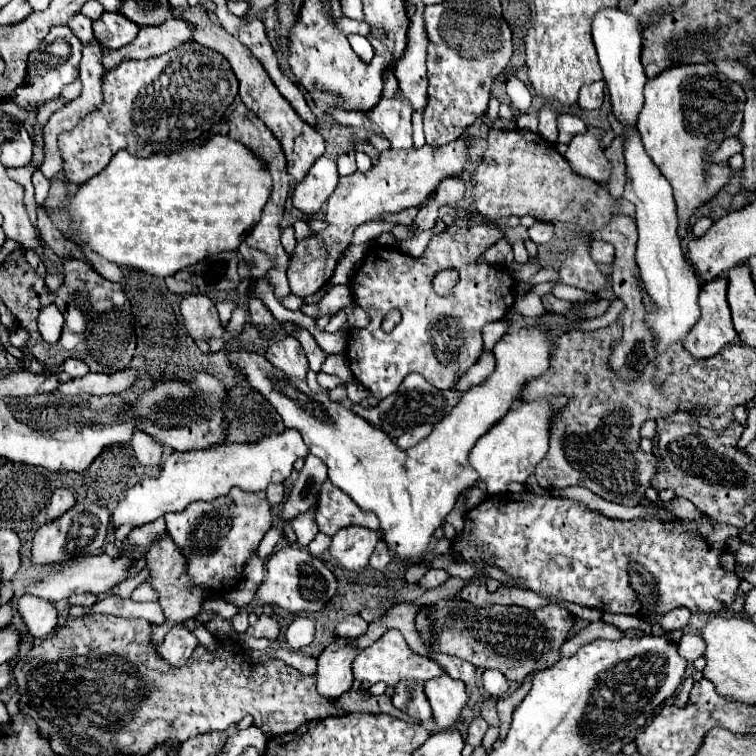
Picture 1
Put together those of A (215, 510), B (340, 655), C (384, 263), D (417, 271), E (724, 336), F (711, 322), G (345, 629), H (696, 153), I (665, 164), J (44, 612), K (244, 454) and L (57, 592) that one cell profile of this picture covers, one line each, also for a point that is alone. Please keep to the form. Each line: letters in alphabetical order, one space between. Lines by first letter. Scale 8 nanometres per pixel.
A
B
C D
E F
G
H I
J
K
L

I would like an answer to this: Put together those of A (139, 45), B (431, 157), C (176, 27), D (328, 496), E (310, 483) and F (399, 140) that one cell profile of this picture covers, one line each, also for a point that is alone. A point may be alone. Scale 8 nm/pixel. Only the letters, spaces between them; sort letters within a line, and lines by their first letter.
A C
B
D
E
F

